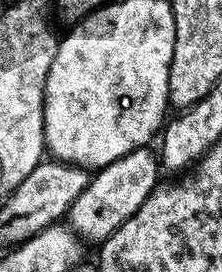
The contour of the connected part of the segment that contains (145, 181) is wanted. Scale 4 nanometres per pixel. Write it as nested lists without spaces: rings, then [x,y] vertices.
[[[153,148],[137,149],[112,163],[108,163],[103,169],[91,178],[91,181],[80,193],[80,199],[70,208],[68,224],[79,237],[87,242],[101,243],[114,234],[116,230],[140,207],[160,184],[160,157]]]

